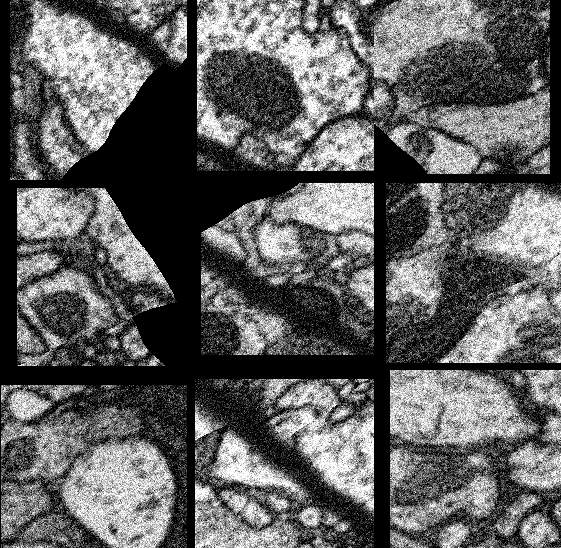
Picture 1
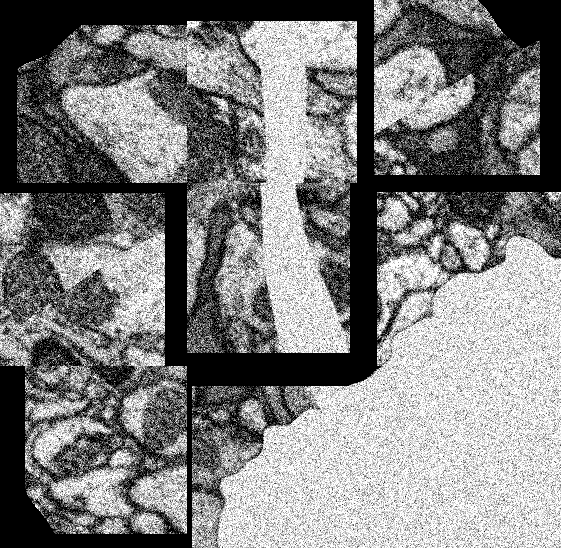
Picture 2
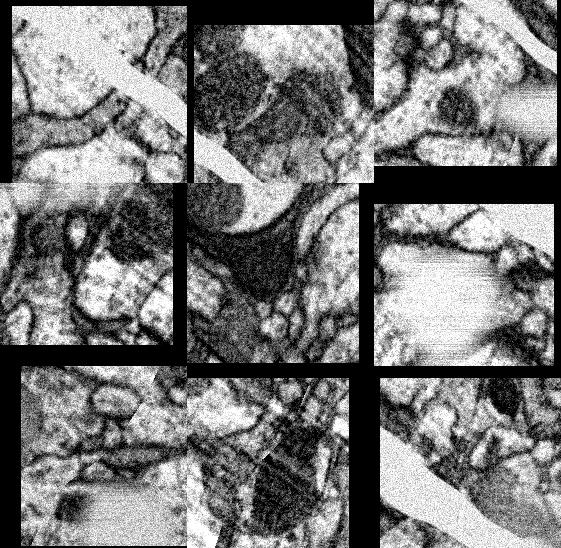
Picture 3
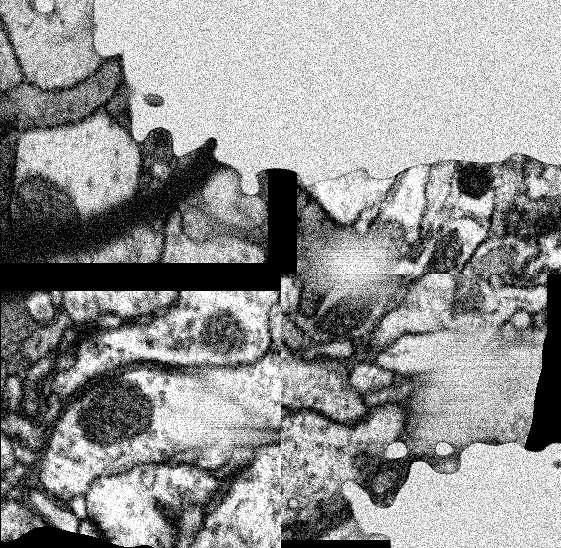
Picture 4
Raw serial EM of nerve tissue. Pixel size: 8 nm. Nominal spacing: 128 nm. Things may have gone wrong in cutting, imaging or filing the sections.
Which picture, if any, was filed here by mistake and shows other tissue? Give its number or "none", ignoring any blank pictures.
none

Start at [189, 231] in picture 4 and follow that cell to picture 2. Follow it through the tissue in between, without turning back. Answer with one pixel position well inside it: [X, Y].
[334, 222]

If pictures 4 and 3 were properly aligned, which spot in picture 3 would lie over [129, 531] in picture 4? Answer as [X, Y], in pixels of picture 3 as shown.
[29, 524]

